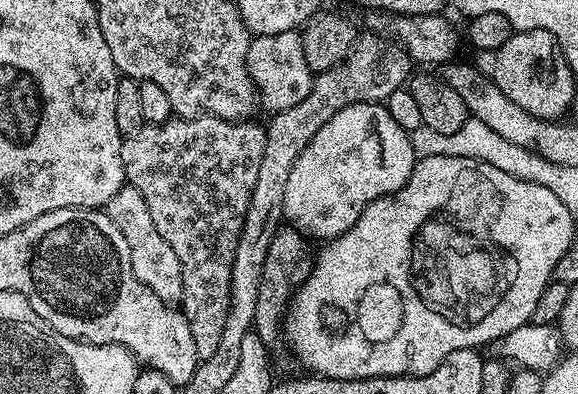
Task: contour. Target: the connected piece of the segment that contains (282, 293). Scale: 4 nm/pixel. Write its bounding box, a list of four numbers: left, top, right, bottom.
[252,225,314,348]

